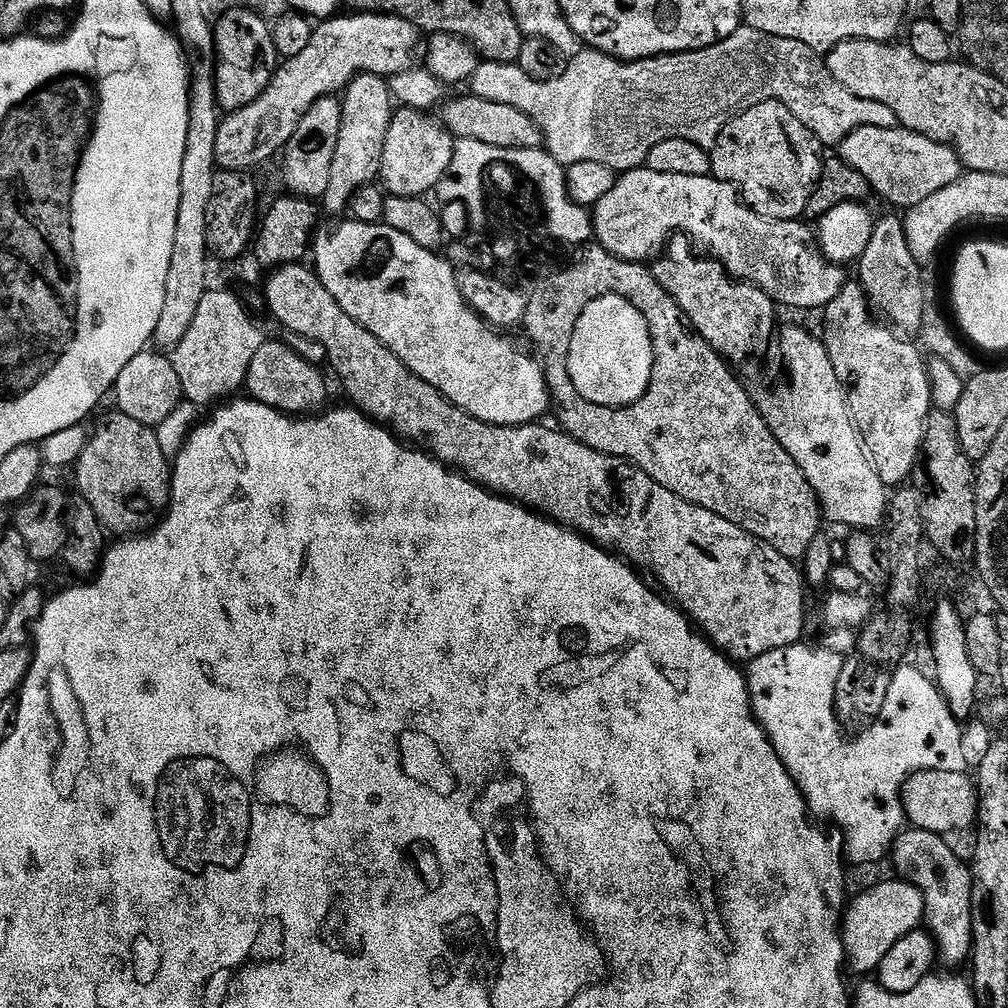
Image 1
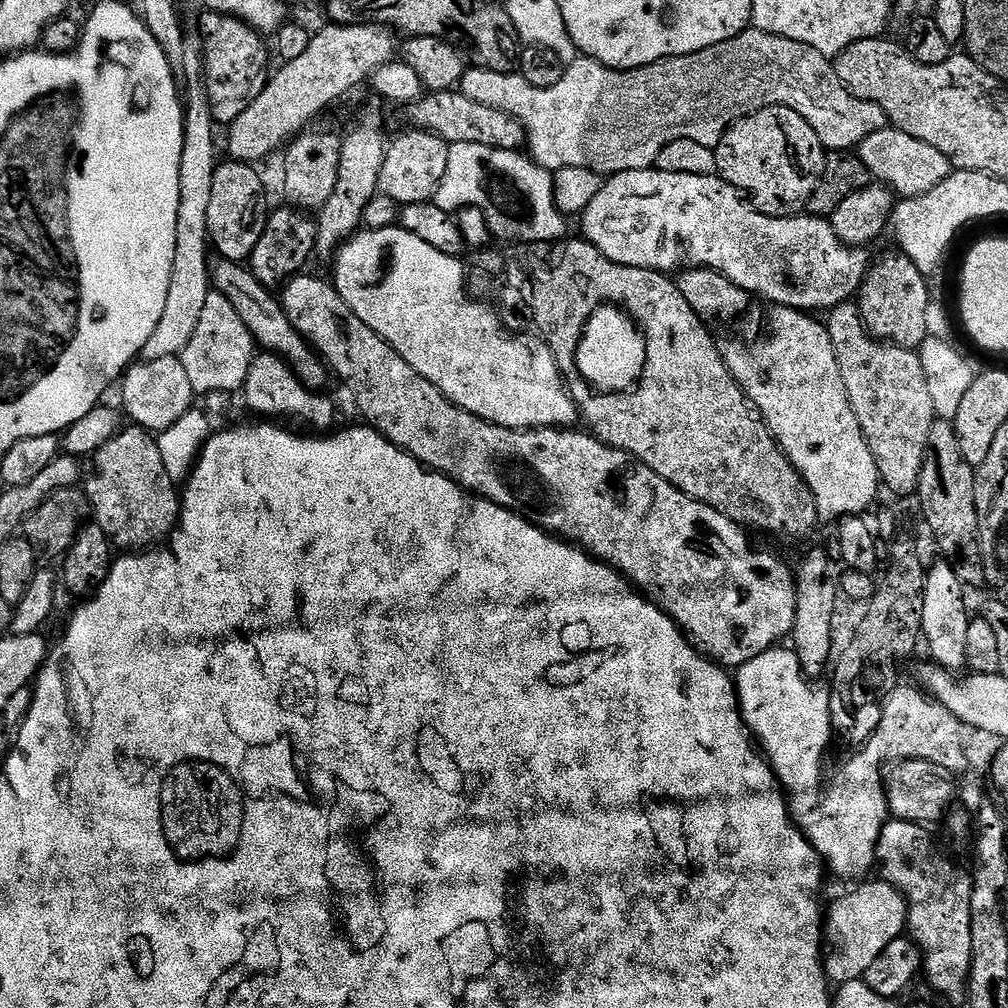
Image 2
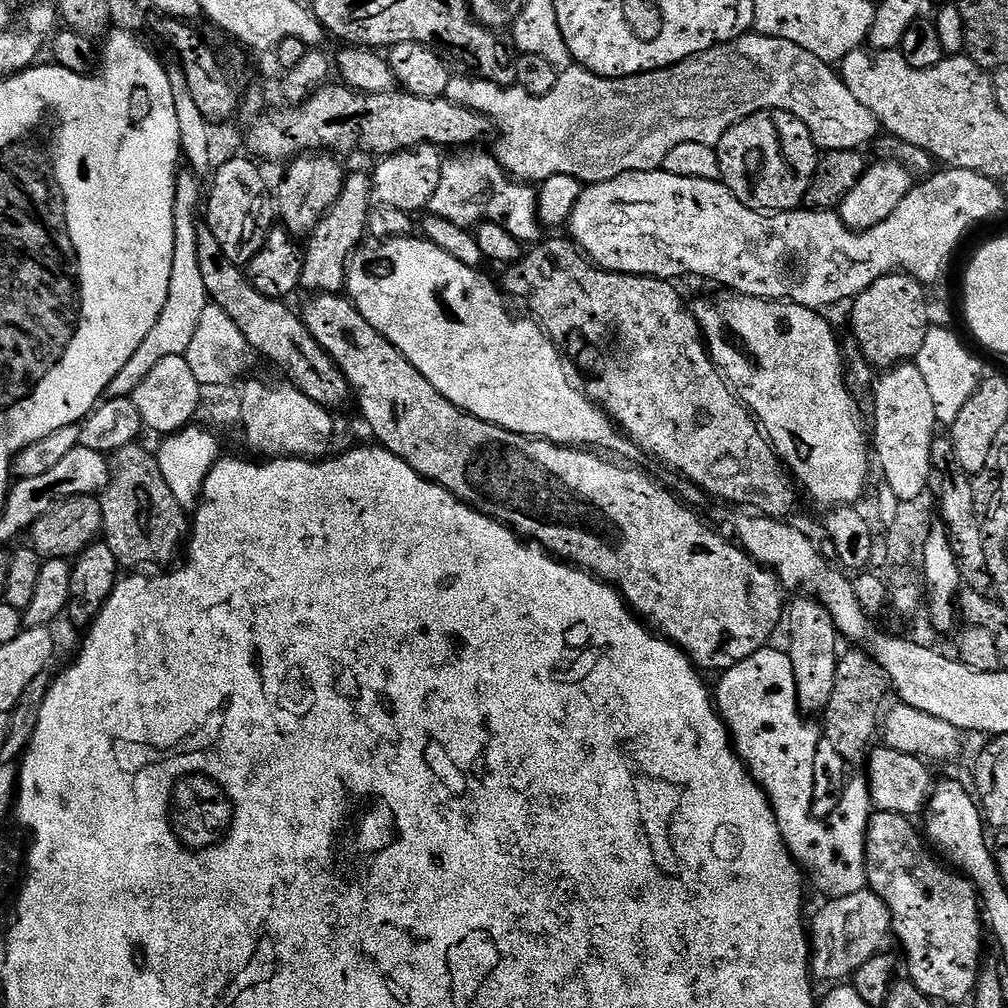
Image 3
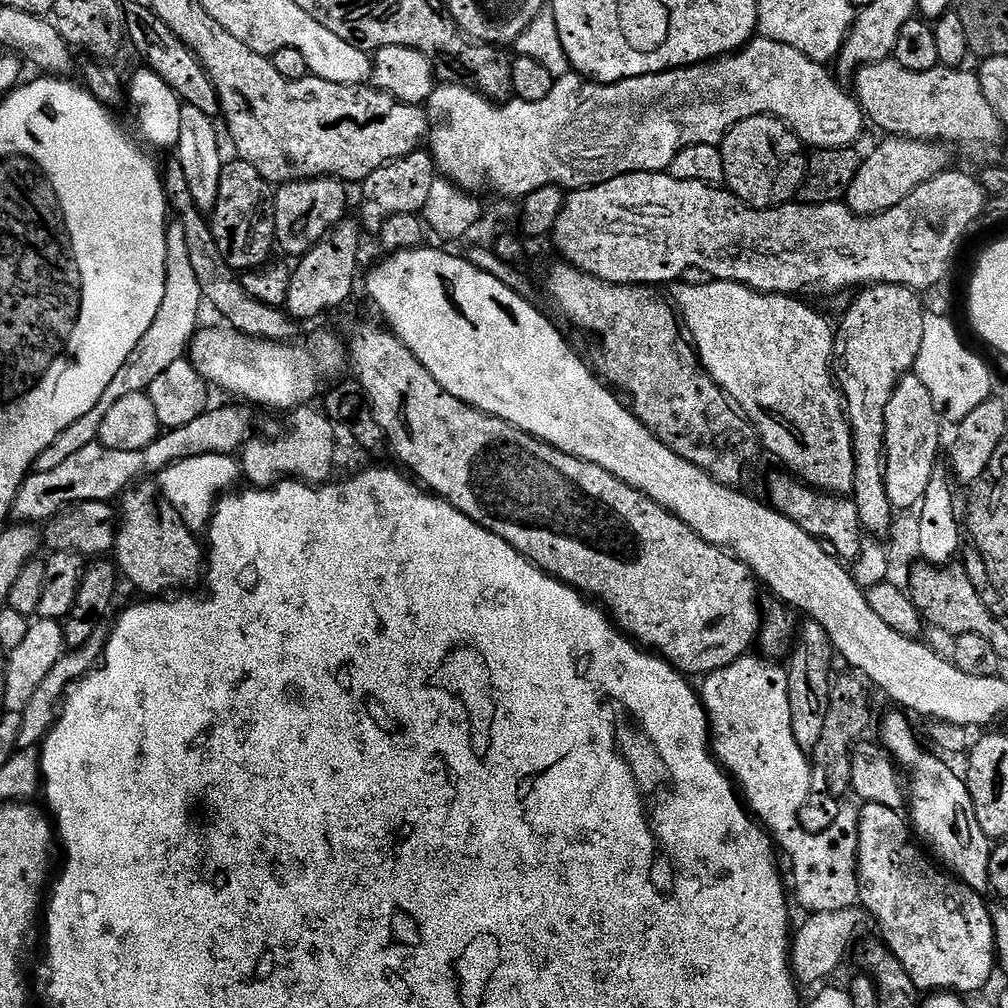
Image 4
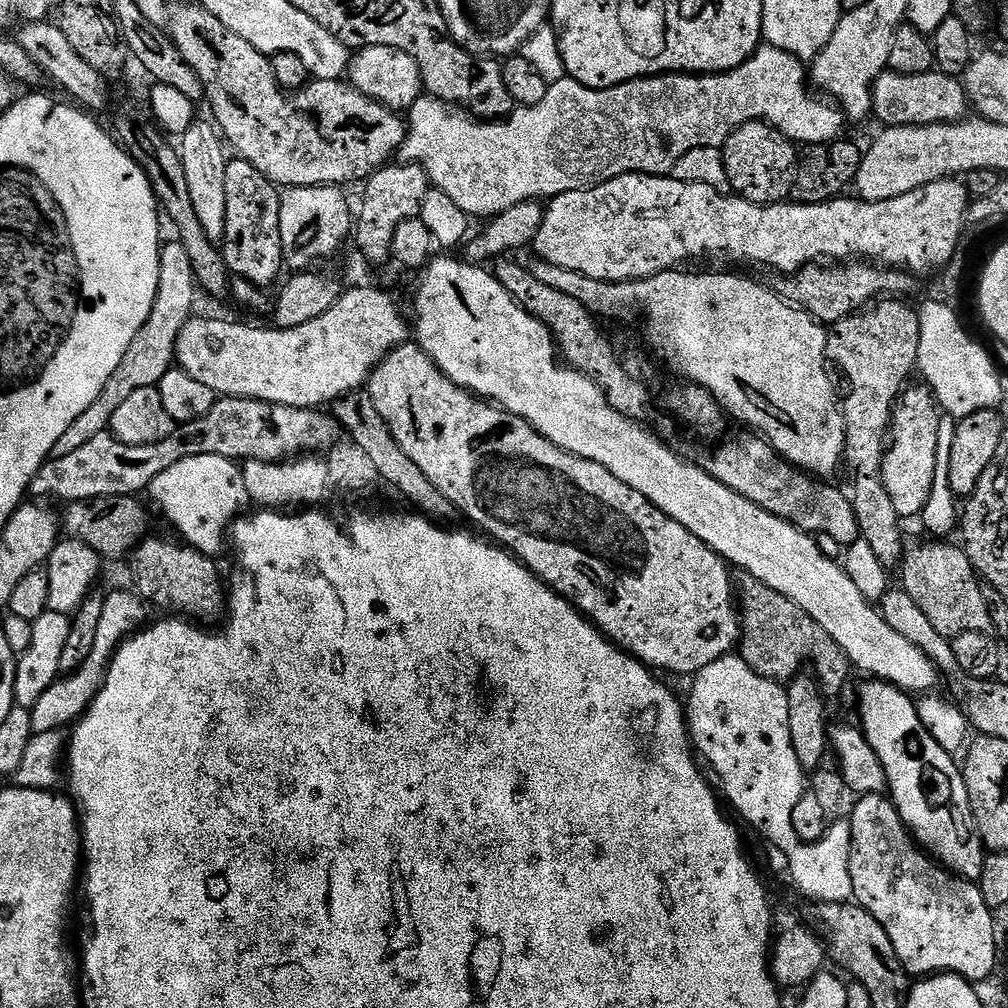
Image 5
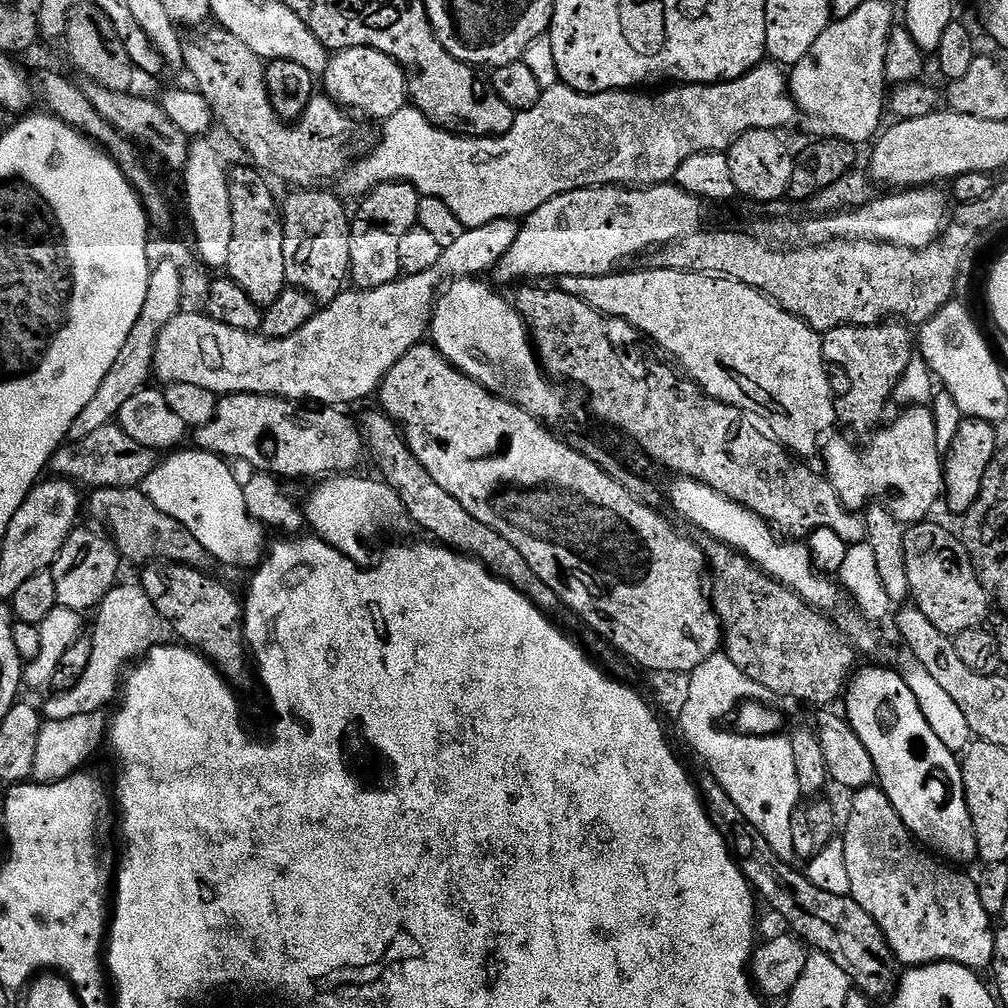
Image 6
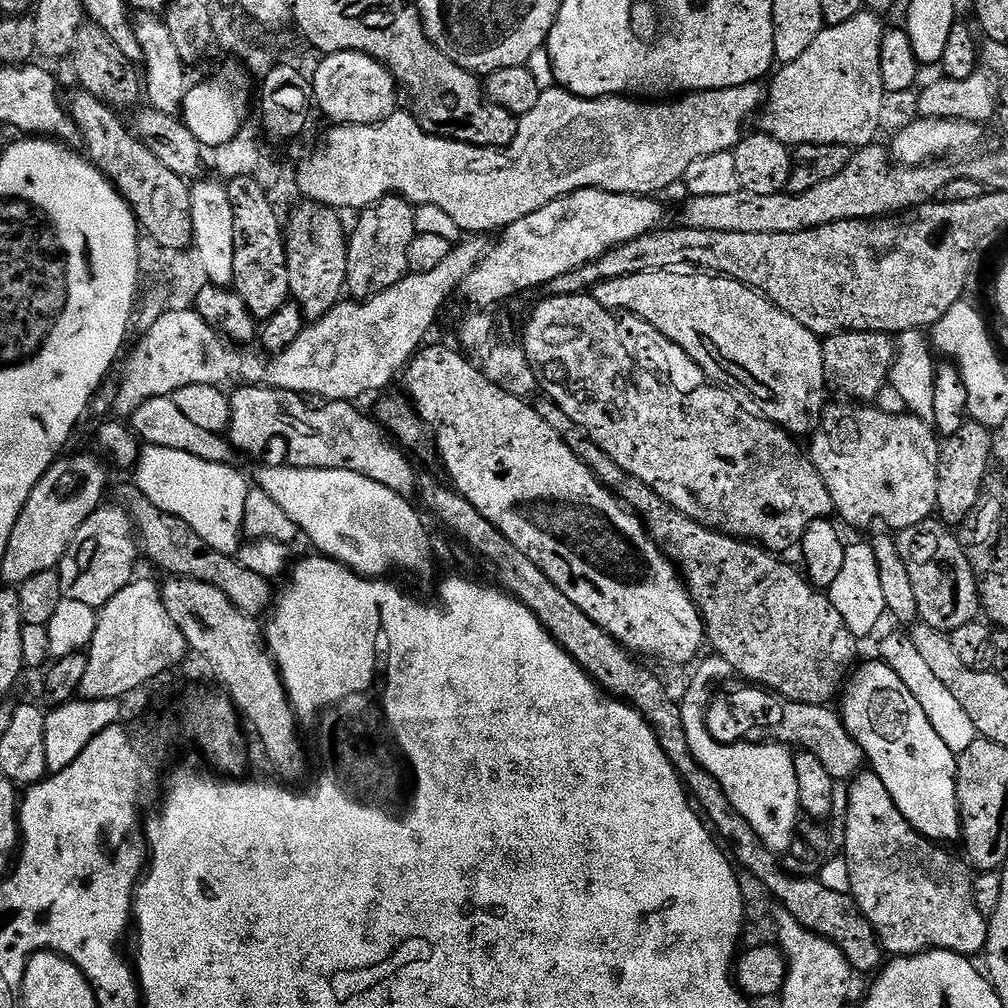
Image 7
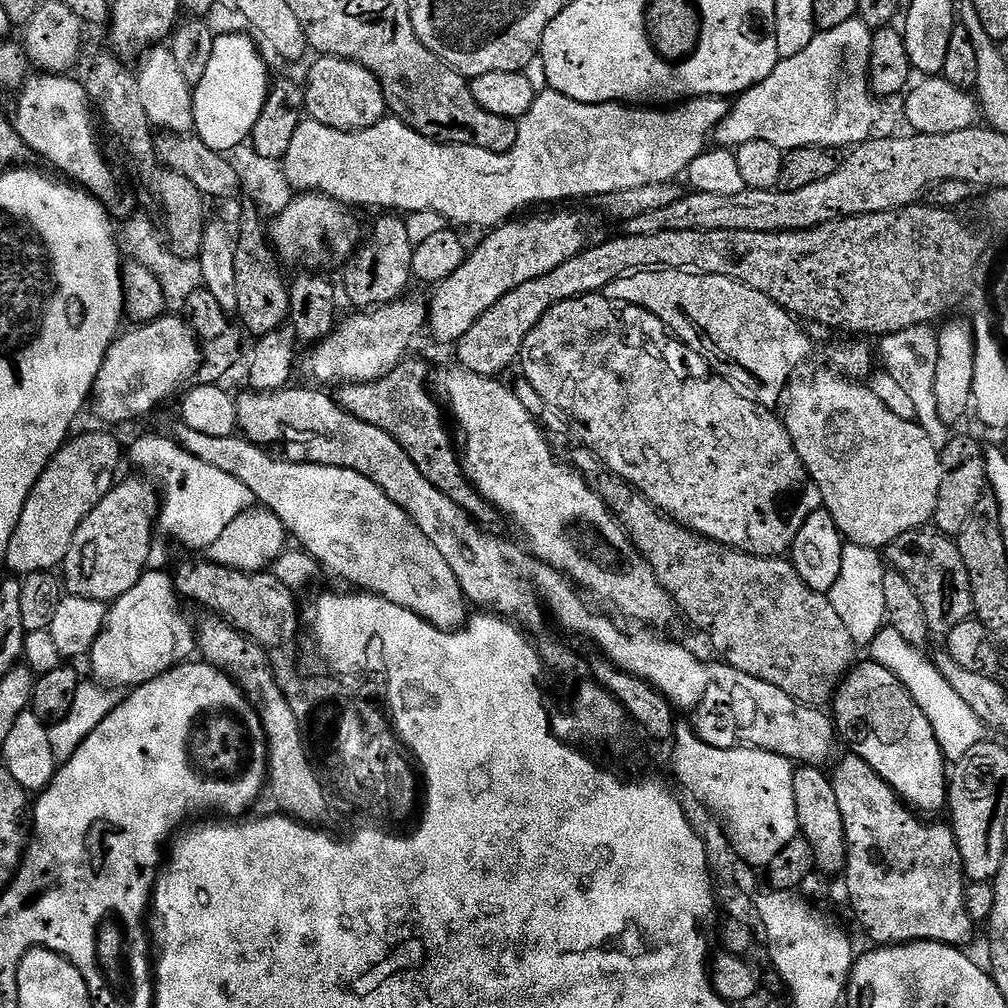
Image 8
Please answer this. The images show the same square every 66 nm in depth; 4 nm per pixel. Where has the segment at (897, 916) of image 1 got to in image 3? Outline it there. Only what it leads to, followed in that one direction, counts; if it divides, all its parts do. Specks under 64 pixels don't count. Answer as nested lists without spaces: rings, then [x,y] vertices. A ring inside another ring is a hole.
[[[870,890],[859,892],[858,894],[846,894],[838,896],[824,902],[824,905],[816,912],[816,917],[810,920],[810,947],[812,949],[812,974],[817,981],[820,980],[836,980],[832,982],[847,981],[858,970],[858,966],[862,966],[862,962],[870,962],[870,958],[874,958],[881,951],[880,948],[887,940],[890,940],[892,932],[892,915],[886,906],[886,902],[882,902],[882,898],[878,898],[878,894],[874,894]]]

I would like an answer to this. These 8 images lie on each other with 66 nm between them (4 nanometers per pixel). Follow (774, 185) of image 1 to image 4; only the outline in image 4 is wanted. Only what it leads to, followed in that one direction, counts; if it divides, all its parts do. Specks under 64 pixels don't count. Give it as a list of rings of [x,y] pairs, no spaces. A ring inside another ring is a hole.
[[[755,116],[738,122],[724,135],[724,141],[718,146],[722,154],[724,167],[724,184],[727,191],[737,196],[741,202],[750,208],[767,210],[781,208],[783,204],[791,204],[797,199],[798,193],[804,187],[804,179],[808,173],[808,157],[806,146],[796,136],[796,131],[777,116]]]

